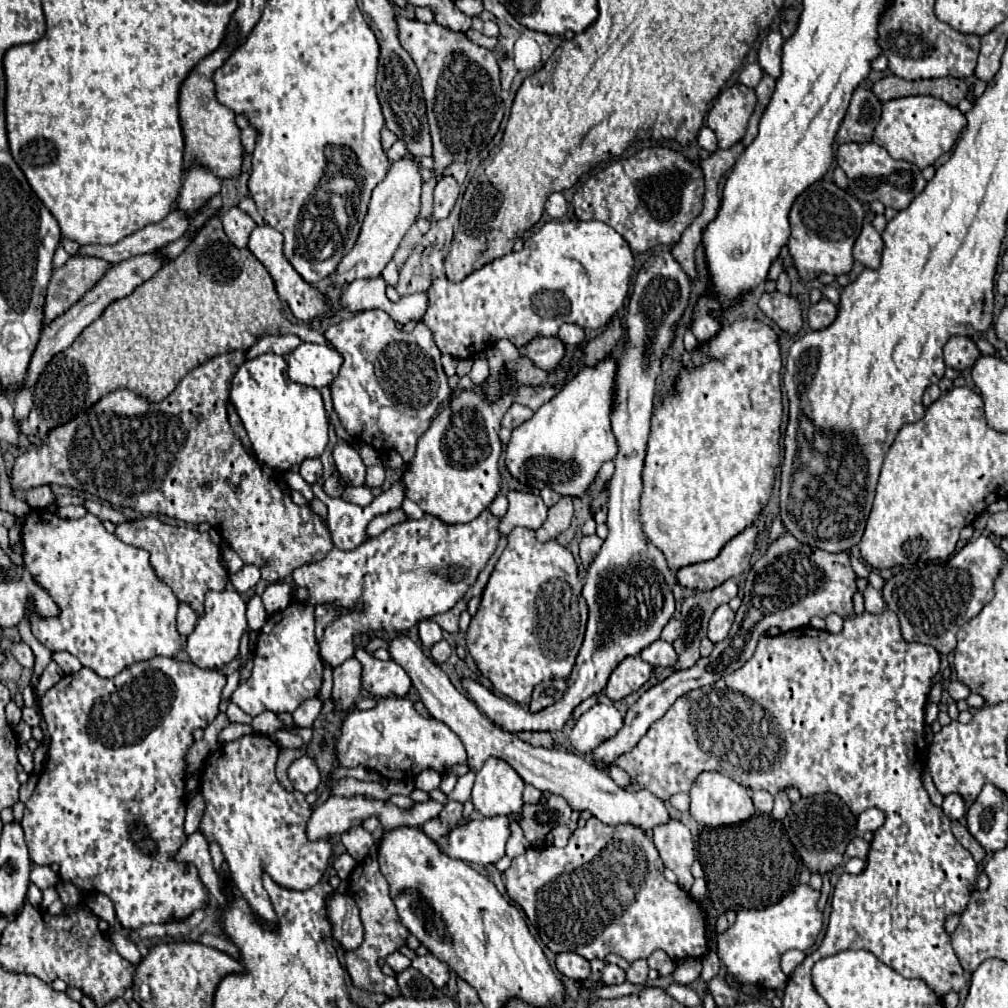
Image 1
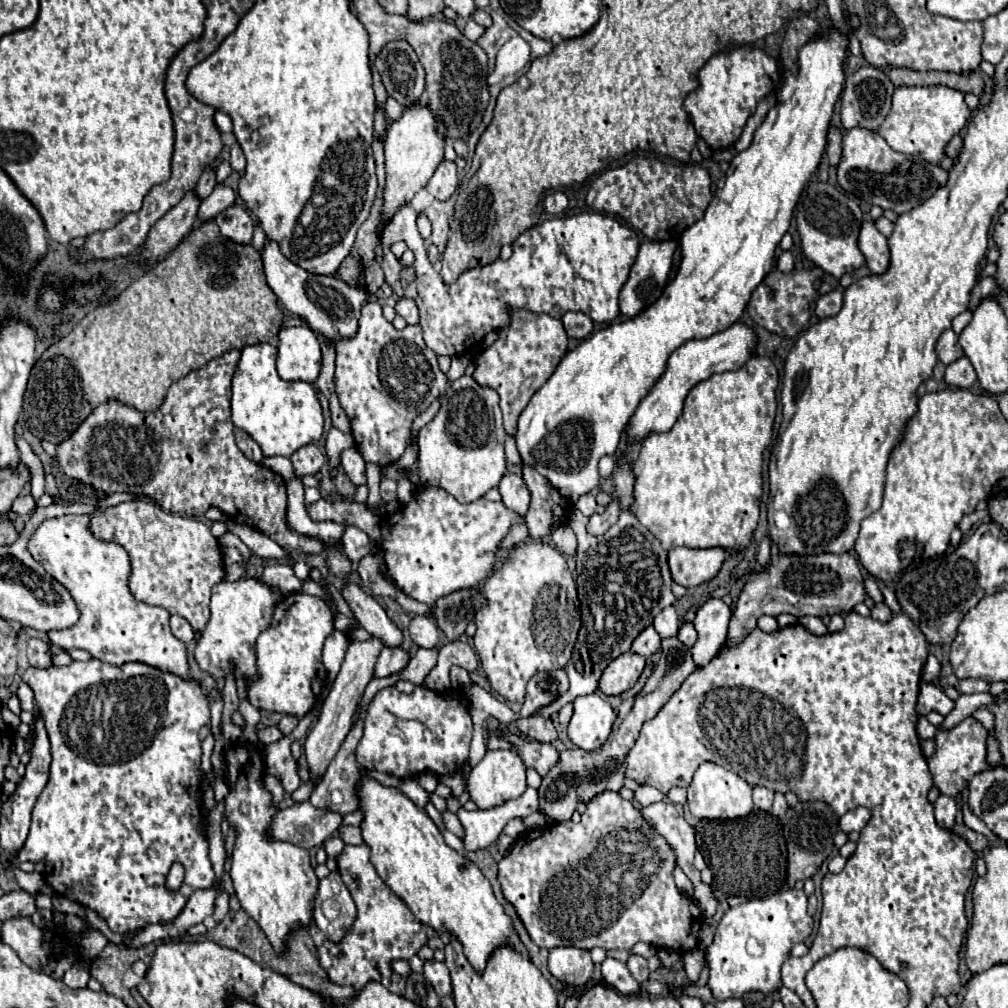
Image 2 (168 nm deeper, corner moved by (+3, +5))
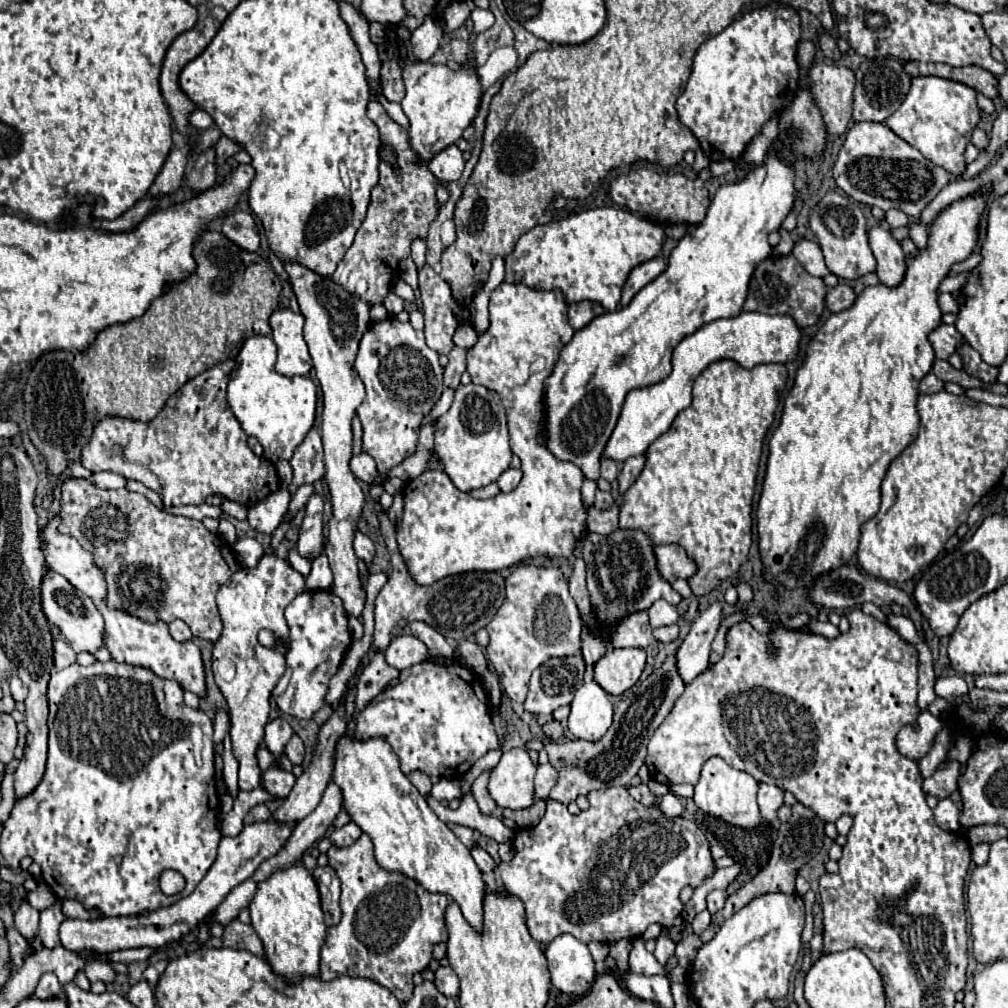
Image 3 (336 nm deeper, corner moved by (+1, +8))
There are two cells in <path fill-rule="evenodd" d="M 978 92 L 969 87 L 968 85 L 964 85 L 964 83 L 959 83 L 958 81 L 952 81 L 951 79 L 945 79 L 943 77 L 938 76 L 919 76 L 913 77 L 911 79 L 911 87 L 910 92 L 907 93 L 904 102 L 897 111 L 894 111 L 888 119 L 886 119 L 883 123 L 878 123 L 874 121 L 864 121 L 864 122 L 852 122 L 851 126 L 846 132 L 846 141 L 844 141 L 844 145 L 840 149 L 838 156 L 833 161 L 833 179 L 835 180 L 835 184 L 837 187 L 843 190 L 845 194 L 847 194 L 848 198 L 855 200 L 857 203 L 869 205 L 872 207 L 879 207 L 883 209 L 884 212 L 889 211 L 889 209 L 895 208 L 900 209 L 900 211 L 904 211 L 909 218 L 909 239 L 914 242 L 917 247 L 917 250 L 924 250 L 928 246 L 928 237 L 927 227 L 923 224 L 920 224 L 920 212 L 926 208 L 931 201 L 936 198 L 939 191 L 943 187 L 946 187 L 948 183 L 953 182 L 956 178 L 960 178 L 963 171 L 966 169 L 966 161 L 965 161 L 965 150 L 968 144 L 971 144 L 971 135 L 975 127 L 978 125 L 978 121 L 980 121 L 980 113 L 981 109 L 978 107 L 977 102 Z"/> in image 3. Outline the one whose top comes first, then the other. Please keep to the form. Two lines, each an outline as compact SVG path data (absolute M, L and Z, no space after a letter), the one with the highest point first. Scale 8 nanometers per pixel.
M919 76L911 79L910 92L897 111L894 111L885 124L918 149L925 159L948 173L960 178L966 169L965 150L971 144L971 135L980 121L981 109L977 102L978 92L951 79L938 76Z
M852 122L846 132L846 141L833 161L833 179L837 187L857 203L879 207L884 212L895 208L909 218L909 239L917 250L928 246L927 227L920 224L920 212L936 198L939 191L956 177L943 167L937 167L924 155L898 137L885 122Z

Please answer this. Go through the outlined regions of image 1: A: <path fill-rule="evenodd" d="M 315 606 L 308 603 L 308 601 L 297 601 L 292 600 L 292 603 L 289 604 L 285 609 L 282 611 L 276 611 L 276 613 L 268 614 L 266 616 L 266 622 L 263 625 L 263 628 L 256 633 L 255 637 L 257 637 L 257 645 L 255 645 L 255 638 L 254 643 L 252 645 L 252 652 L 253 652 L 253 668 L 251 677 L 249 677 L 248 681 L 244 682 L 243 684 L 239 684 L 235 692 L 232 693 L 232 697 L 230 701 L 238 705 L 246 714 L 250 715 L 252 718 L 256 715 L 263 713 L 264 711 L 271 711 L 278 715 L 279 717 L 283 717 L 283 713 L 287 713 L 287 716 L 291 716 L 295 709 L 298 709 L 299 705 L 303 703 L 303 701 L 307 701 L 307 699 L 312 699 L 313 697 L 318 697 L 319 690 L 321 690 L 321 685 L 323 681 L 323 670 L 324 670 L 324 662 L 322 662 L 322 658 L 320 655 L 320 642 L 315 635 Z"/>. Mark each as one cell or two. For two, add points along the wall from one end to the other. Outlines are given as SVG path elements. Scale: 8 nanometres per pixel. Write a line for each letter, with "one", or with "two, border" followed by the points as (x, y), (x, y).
A: one

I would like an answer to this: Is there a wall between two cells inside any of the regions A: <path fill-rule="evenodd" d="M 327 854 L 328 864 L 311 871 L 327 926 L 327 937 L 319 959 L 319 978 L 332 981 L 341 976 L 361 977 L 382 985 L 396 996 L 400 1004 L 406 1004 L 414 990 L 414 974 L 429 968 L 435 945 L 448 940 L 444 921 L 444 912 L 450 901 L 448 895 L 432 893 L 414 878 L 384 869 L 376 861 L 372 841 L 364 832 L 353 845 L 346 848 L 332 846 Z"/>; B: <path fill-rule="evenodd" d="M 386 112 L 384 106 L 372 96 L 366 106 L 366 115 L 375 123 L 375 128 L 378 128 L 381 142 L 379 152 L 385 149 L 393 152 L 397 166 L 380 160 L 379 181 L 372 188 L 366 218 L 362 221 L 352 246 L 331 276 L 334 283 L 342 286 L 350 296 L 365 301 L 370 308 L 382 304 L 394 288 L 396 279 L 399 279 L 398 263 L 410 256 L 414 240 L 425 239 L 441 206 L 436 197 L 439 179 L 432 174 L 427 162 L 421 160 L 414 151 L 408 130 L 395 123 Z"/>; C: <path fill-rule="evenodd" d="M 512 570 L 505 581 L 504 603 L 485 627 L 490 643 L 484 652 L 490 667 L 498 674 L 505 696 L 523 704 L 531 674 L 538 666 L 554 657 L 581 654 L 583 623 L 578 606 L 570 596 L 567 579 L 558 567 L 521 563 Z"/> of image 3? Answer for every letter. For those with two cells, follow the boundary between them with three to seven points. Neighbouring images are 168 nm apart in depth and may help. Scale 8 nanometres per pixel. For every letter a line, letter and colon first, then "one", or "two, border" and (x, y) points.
A: two, border (327, 865), (333, 870), (340, 883), (338, 901), (340, 917), (335, 924), (327, 927)
B: one
C: one

